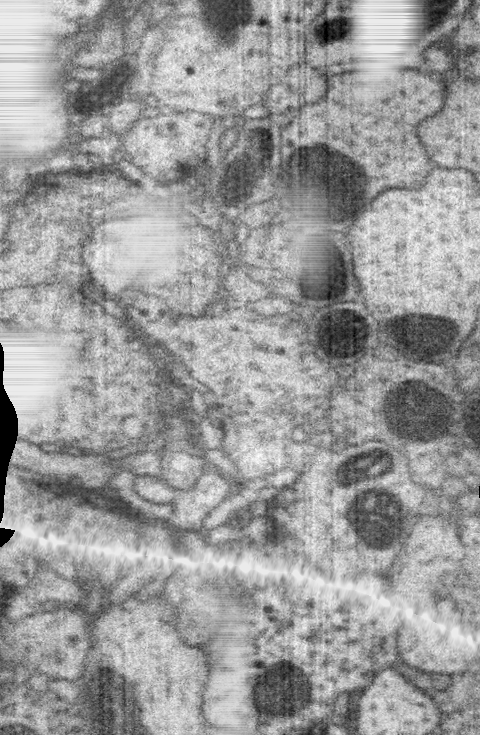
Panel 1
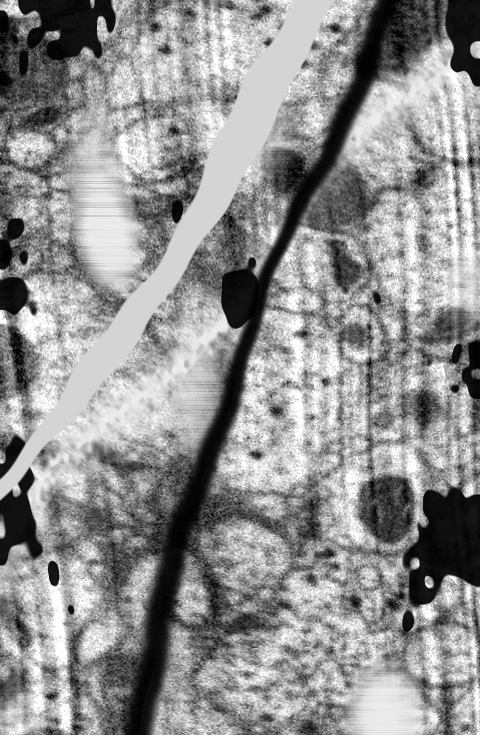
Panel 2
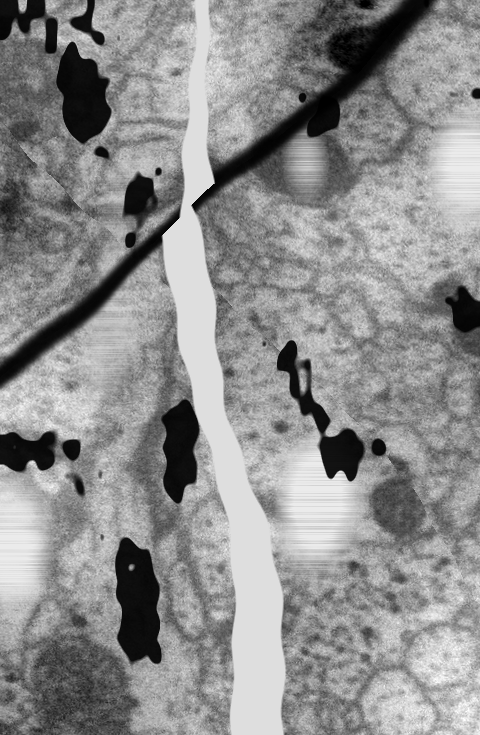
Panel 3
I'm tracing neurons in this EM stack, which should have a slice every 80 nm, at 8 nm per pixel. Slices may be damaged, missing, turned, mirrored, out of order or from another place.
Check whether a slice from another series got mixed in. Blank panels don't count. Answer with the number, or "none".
none

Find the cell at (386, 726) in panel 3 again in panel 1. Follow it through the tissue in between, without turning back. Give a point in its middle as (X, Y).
(391, 715)

